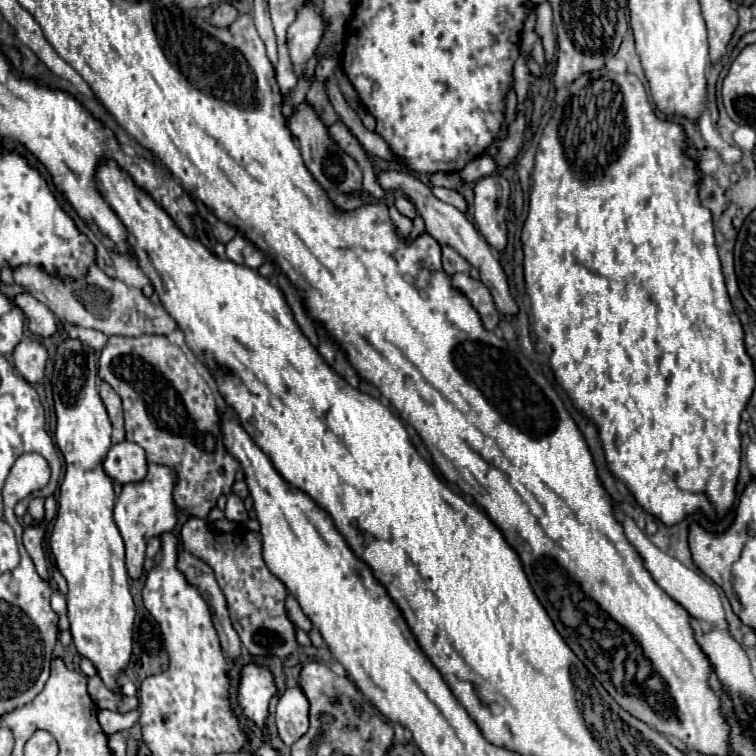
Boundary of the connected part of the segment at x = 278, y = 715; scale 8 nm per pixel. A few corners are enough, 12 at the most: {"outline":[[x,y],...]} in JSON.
{"outline":[[287,689],[275,711],[279,737],[291,747],[309,729],[309,703]]}

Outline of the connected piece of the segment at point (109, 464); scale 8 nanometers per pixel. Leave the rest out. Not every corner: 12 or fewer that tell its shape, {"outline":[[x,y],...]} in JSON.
{"outline":[[131,441],[111,445],[105,473],[117,483],[147,475],[145,451]]}

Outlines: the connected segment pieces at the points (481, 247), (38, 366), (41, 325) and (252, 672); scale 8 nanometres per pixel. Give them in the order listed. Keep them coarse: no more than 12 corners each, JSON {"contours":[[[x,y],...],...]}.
{"contours":[[[385,171],[383,189],[415,203],[425,231],[481,273],[501,315],[517,305],[487,241],[457,207],[405,171]],[[23,339],[13,351],[17,371],[37,383],[47,349],[39,339]],[[17,295],[15,303],[37,337],[57,331],[55,315],[31,295]],[[269,665],[241,667],[237,705],[267,735],[277,693]]]}

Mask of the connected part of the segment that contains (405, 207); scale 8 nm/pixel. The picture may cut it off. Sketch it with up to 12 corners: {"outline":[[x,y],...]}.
{"outline":[[407,197],[395,199],[401,215],[415,219],[413,203]]}

